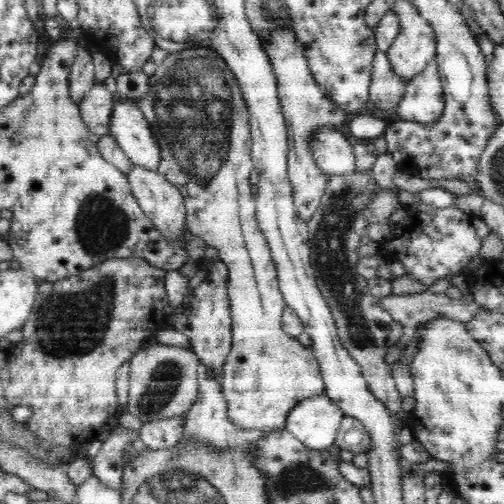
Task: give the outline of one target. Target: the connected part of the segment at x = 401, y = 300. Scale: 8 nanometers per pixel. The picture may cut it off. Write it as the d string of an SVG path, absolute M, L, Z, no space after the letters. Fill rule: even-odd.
M428 291L410 295L391 294L379 300L381 308L390 313L394 321L406 326L406 330L412 330L424 322L442 316L466 324L474 314L487 310L466 298L451 300L444 293Z

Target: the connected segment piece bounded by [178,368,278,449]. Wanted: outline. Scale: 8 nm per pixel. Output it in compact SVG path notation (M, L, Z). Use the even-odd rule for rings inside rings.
M208 368L202 369L198 387L199 393L191 409L186 414L186 422L184 422L184 434L178 440L180 442L189 441L192 438L202 442L211 442L214 449L225 449L226 447L246 446L250 442L260 440L262 436L276 433L278 430L270 429L269 431L242 430L239 429L230 419L228 419L228 411L226 411L226 397L222 393L222 383L220 377L212 377L212 371Z

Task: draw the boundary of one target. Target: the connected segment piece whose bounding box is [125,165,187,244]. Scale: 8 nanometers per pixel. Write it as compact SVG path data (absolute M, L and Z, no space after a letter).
M134 165L130 168L127 179L132 196L138 201L140 208L152 219L156 229L163 232L164 237L176 238L176 241L184 241L186 227L186 212L184 197L178 191L177 186L170 184L167 178L162 177L157 171L152 171L142 166Z

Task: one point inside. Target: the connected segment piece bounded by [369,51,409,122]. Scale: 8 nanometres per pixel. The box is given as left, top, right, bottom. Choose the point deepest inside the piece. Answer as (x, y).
(385, 89)

